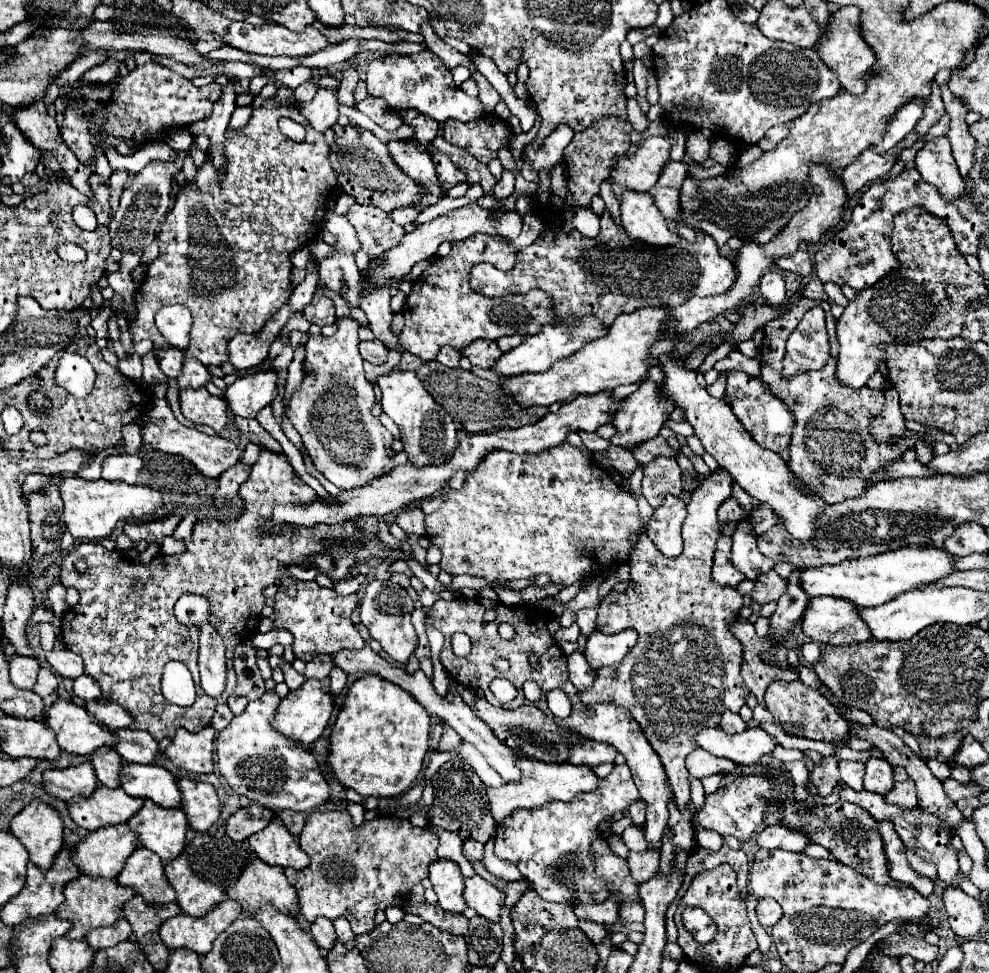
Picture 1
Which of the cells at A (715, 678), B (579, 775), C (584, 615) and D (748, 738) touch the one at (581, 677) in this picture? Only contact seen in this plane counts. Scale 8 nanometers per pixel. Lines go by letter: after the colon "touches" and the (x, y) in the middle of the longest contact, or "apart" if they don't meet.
A: touches (591, 684)
B: apart
C: apart
D: apart

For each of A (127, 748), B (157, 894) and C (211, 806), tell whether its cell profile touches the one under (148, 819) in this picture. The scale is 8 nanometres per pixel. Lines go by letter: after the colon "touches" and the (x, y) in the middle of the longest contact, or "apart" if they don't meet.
A: apart
B: touches (154, 852)
C: touches (186, 816)

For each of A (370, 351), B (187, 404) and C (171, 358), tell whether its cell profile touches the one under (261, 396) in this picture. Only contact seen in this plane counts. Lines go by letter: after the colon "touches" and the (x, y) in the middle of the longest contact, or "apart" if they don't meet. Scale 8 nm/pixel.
A: apart
B: touches (226, 403)
C: apart

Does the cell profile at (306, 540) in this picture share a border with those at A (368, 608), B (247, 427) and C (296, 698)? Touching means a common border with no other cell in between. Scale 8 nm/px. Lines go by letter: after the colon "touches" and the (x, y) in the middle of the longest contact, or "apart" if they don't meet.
A: apart
B: touches (274, 452)
C: apart

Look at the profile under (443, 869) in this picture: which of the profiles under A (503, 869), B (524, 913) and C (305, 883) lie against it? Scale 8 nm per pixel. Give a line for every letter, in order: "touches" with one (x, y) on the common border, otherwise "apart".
A: apart
B: apart
C: touches (429, 867)

